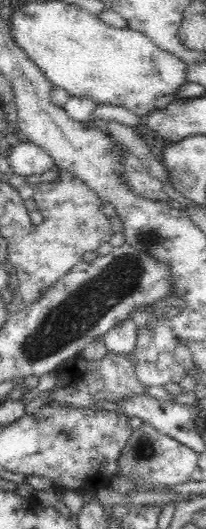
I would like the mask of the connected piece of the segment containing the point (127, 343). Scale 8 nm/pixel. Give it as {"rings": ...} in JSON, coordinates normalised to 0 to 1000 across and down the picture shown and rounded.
{"rings":[[[650,599],[558,611],[510,633],[490,637],[519,662],[549,669],[612,673],[660,667],[665,605]]]}

